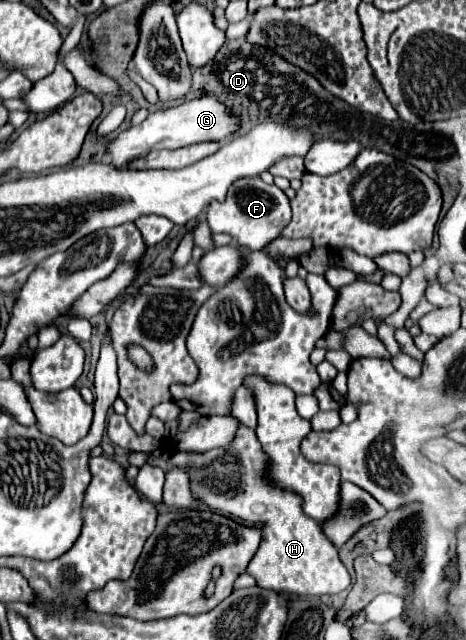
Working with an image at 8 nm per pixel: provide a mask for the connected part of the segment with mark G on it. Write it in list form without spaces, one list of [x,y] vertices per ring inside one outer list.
[[[201,97],[169,109],[149,113],[149,117],[141,125],[125,129],[123,133],[117,135],[117,139],[109,143],[109,155],[113,157],[113,163],[119,169],[125,169],[129,161],[137,157],[145,157],[155,149],[179,149],[203,141],[221,143],[223,139],[231,137],[235,131],[239,131],[239,117],[229,107],[221,105],[215,97]]]

